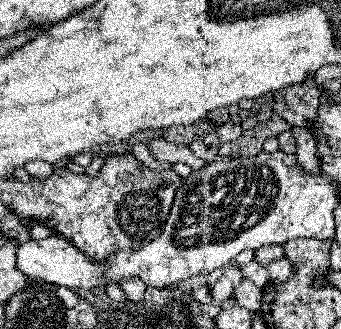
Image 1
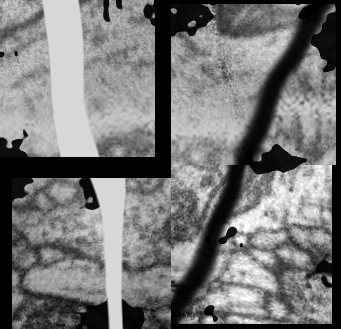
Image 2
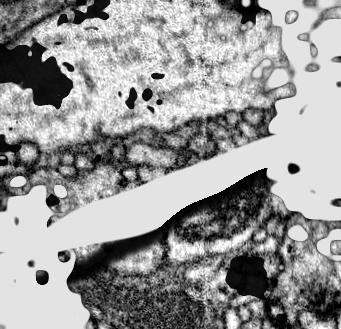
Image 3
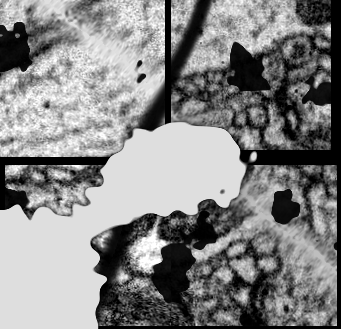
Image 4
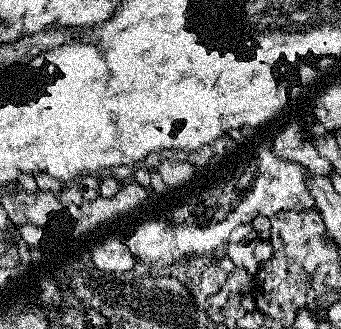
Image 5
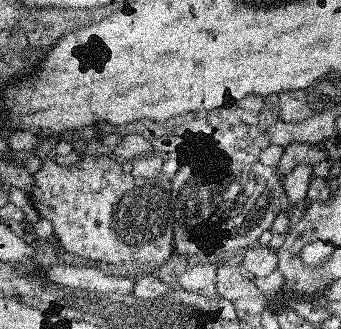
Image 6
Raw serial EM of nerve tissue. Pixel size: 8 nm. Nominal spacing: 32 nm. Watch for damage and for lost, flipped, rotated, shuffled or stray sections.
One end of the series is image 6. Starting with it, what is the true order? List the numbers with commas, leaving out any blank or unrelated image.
6, 3, 5, 4, 1, 2

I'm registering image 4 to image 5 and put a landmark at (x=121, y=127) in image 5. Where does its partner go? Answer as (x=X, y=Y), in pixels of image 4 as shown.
(x=132, y=117)

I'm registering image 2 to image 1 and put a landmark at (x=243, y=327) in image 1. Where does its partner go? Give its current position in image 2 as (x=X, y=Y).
(x=249, y=305)

